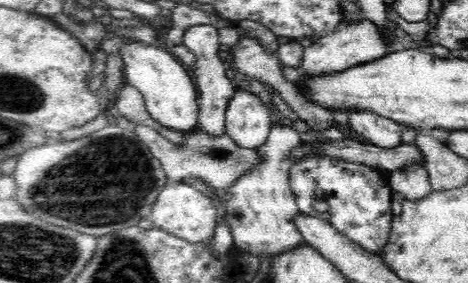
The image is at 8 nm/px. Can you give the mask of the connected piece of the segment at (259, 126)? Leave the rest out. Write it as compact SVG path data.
M239 88L228 102L225 121L225 132L240 147L254 150L267 141L274 122L270 109L256 94Z

